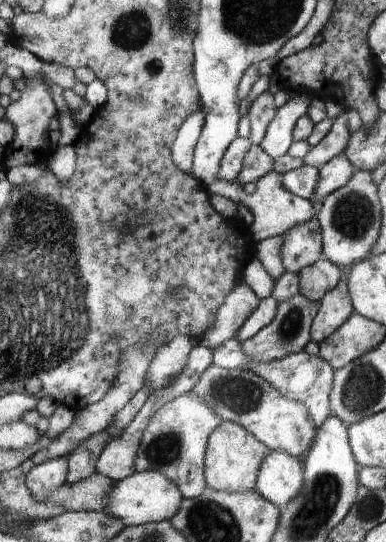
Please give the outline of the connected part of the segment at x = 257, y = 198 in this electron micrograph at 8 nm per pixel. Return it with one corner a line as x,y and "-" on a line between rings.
279,172
267,173
263,178
258,180
257,190
252,194
237,186
237,183
228,184
219,179
215,180
213,184
209,184
208,193
210,195
217,194
237,202
237,204
245,206
252,213
254,220
251,224
253,238
257,244
269,238
285,235
293,226
303,224
313,220
318,216
319,205
313,204
310,200
302,196
293,194
285,185
283,175

